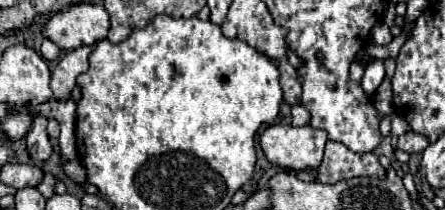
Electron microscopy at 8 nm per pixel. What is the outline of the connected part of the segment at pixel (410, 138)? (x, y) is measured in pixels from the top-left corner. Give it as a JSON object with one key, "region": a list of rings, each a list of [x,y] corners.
{"region":[[[407,132],[403,136],[399,136],[397,148],[401,150],[425,150],[429,146],[429,140],[417,132]]]}

